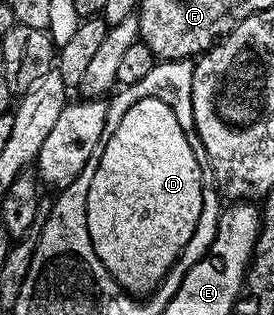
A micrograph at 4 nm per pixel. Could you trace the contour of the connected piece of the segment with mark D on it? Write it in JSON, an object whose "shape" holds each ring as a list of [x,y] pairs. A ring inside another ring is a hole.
{"shape":[[[153,97],[138,100],[130,107],[129,111],[126,111],[126,114],[122,115],[117,130],[105,140],[99,154],[98,170],[94,173],[94,179],[90,179],[90,191],[86,195],[86,227],[90,231],[90,243],[98,255],[103,272],[113,277],[121,289],[132,295],[151,294],[160,281],[167,277],[169,269],[175,265],[176,260],[180,258],[180,252],[186,247],[186,242],[190,240],[190,235],[194,235],[194,227],[198,227],[198,219],[202,215],[204,186],[206,184],[201,175],[203,166],[201,162],[199,163],[201,161],[199,154],[196,154],[190,147],[189,139],[182,131],[170,105]]]}

